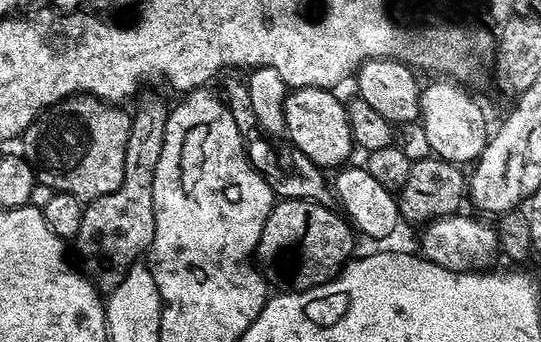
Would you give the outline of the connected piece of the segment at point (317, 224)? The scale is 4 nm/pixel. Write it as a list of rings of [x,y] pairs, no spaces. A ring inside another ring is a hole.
[[[280,198],[273,203],[270,214],[266,218],[266,226],[262,226],[260,241],[256,247],[255,259],[266,269],[267,275],[272,275],[271,283],[277,284],[277,289],[286,292],[305,292],[314,286],[324,284],[334,279],[345,264],[353,259],[352,251],[356,248],[354,228],[339,211],[331,212],[333,209],[326,204],[315,204],[309,200],[289,200]]]

